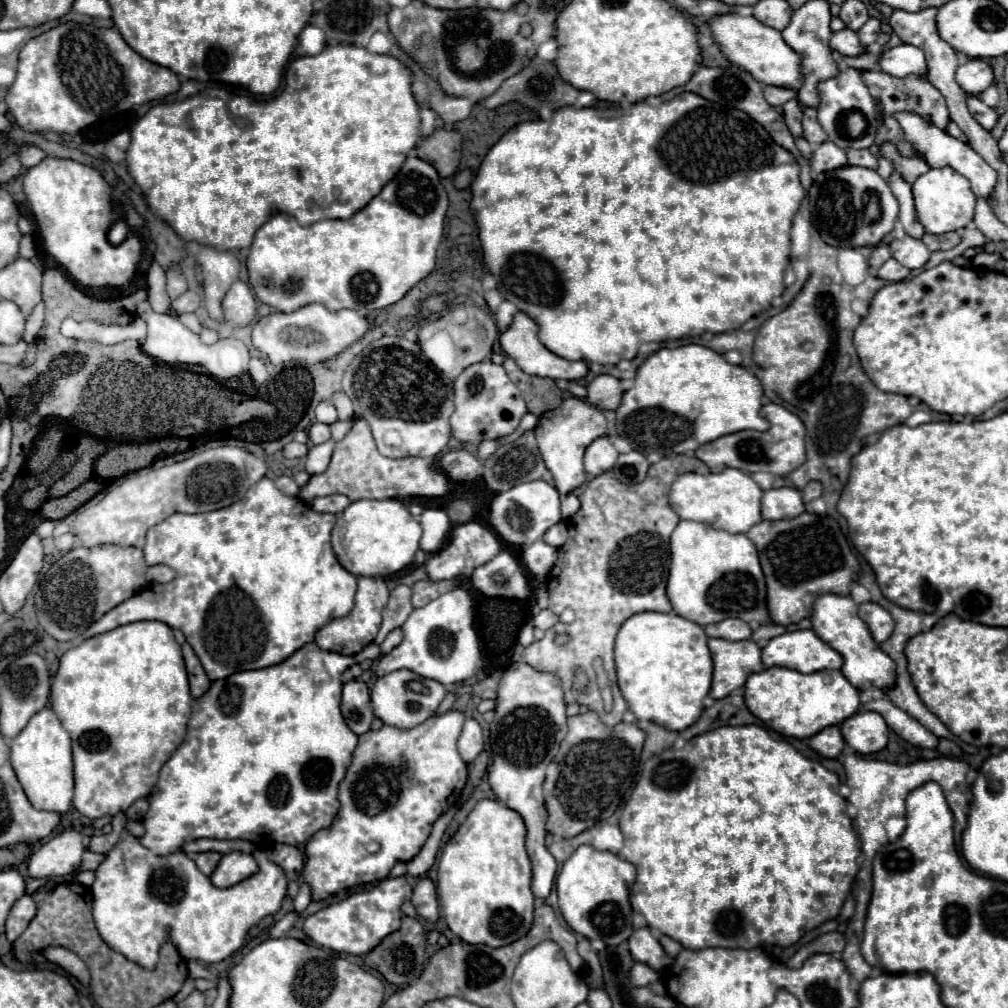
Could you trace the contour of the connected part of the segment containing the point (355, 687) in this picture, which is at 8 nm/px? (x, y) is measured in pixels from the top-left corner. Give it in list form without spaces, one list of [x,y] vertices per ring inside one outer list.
[[[350,680],[344,684],[342,716],[354,734],[360,736],[360,734],[370,730],[374,714],[372,714],[372,706],[370,706],[370,692],[368,692],[368,686],[364,682]]]

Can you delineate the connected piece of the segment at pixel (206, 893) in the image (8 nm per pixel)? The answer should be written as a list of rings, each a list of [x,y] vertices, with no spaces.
[[[126,834],[126,838],[108,852],[106,862],[96,868],[94,922],[96,922],[100,936],[112,950],[124,954],[128,960],[136,962],[138,966],[142,966],[146,970],[156,968],[158,950],[166,940],[170,940],[176,946],[176,950],[180,952],[180,956],[184,960],[198,960],[204,964],[222,962],[224,958],[228,958],[230,954],[240,950],[248,930],[254,924],[258,924],[264,916],[270,916],[280,910],[282,900],[286,896],[284,870],[280,866],[272,864],[266,858],[266,852],[254,850],[252,854],[256,856],[258,866],[260,866],[260,870],[254,876],[250,876],[230,888],[216,888],[208,880],[208,876],[198,872],[194,860],[188,854],[176,852],[170,856],[156,856],[150,850],[146,850],[144,846],[140,846],[138,838]]]

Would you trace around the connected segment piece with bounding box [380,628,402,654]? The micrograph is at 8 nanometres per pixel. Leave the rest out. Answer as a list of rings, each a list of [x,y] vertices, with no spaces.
[[[396,628],[396,630],[392,630],[388,636],[386,636],[386,640],[382,642],[382,654],[388,654],[396,644],[400,644],[400,640],[402,640],[402,630],[400,628]]]

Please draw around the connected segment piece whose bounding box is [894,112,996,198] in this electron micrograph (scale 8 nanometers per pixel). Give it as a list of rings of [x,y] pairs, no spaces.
[[[896,112],[894,118],[900,124],[900,130],[902,130],[904,140],[912,146],[912,150],[920,158],[924,158],[924,162],[930,168],[950,166],[950,168],[954,168],[958,174],[962,174],[970,182],[970,186],[972,186],[972,190],[974,190],[976,196],[982,196],[982,198],[988,198],[990,196],[990,192],[994,190],[994,184],[996,184],[996,172],[966,142],[950,136],[946,130],[938,128],[936,124],[932,124],[932,120],[928,116],[920,116],[916,112]]]

